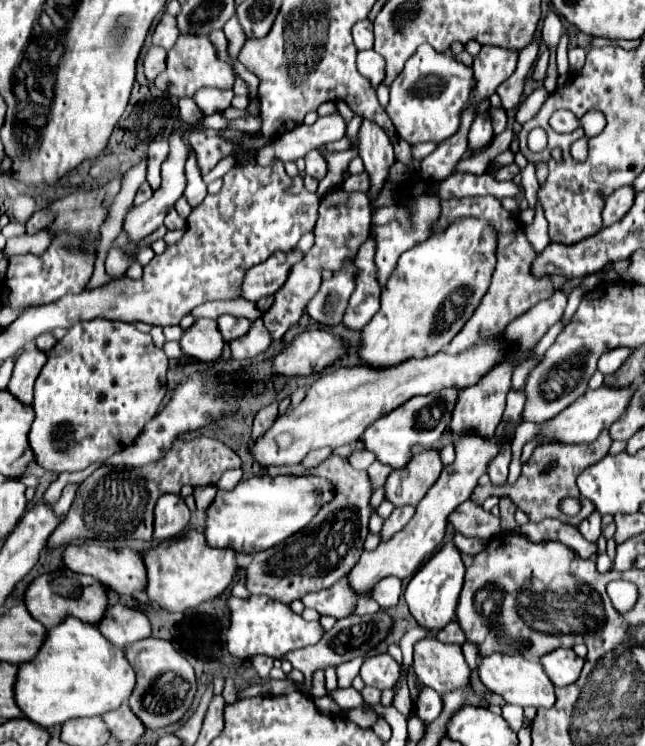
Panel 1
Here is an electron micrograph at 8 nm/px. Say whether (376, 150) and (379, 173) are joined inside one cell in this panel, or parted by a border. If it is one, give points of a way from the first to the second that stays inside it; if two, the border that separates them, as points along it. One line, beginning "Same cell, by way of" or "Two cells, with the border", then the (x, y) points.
Same cell, by way of (379, 162)

